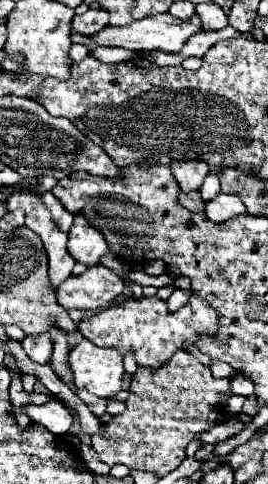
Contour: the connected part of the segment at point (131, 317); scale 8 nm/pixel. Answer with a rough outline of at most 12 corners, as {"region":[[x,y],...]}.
{"region":[[158,296],[78,324],[96,346],[158,368],[218,330],[200,296],[168,312]]}

